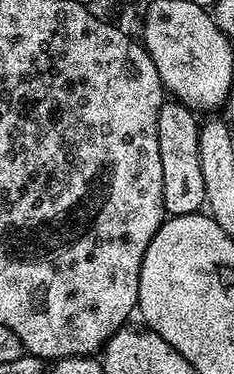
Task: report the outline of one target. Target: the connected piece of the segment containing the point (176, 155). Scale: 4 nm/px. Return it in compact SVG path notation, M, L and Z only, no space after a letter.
M165 100L158 111L158 155L162 155L162 199L165 214L177 217L199 213L205 208L204 188L202 187L202 162L198 160L198 135L201 122L196 121L197 114L178 100Z

